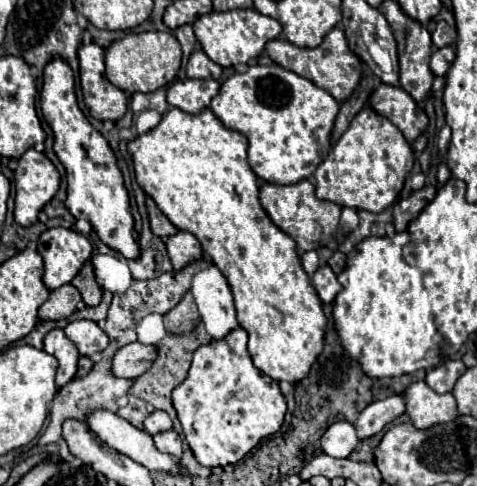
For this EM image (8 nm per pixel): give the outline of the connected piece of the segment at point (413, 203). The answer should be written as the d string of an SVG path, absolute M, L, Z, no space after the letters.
M425 186L417 192L411 192L411 196L407 200L401 200L393 206L393 224L397 232L403 232L409 222L413 222L417 218L417 214L435 198L437 190L433 186Z

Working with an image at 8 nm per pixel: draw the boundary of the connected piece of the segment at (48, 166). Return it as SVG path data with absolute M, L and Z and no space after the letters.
M29 148L15 170L15 222L31 226L43 206L57 194L61 176L55 164L35 148Z

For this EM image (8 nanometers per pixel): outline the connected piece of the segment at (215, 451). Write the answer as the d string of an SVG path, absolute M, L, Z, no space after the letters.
M243 328L195 352L189 376L173 390L173 406L195 458L207 468L237 464L263 438L279 432L287 410L279 384L253 366Z

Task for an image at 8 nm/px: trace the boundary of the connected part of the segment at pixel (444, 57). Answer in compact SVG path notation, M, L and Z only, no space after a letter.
M445 46L445 48L439 48L433 52L431 56L431 70L435 76L445 76L447 70L451 68L455 60L455 48L453 46Z

